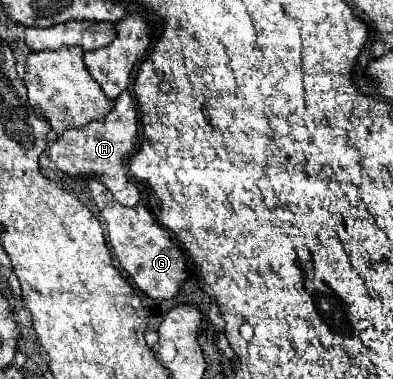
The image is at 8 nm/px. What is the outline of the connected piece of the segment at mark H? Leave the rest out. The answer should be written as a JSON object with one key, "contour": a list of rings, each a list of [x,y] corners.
{"contour":[[[123,91],[115,99],[113,111],[103,121],[91,121],[89,125],[81,129],[67,129],[61,139],[57,139],[49,151],[51,161],[69,175],[87,175],[91,171],[103,173],[101,177],[95,177],[97,181],[103,181],[105,187],[113,193],[115,201],[127,207],[135,207],[139,203],[139,187],[129,173],[127,167],[127,153],[133,153],[137,145],[137,115],[135,115],[135,103],[129,91]]]}

